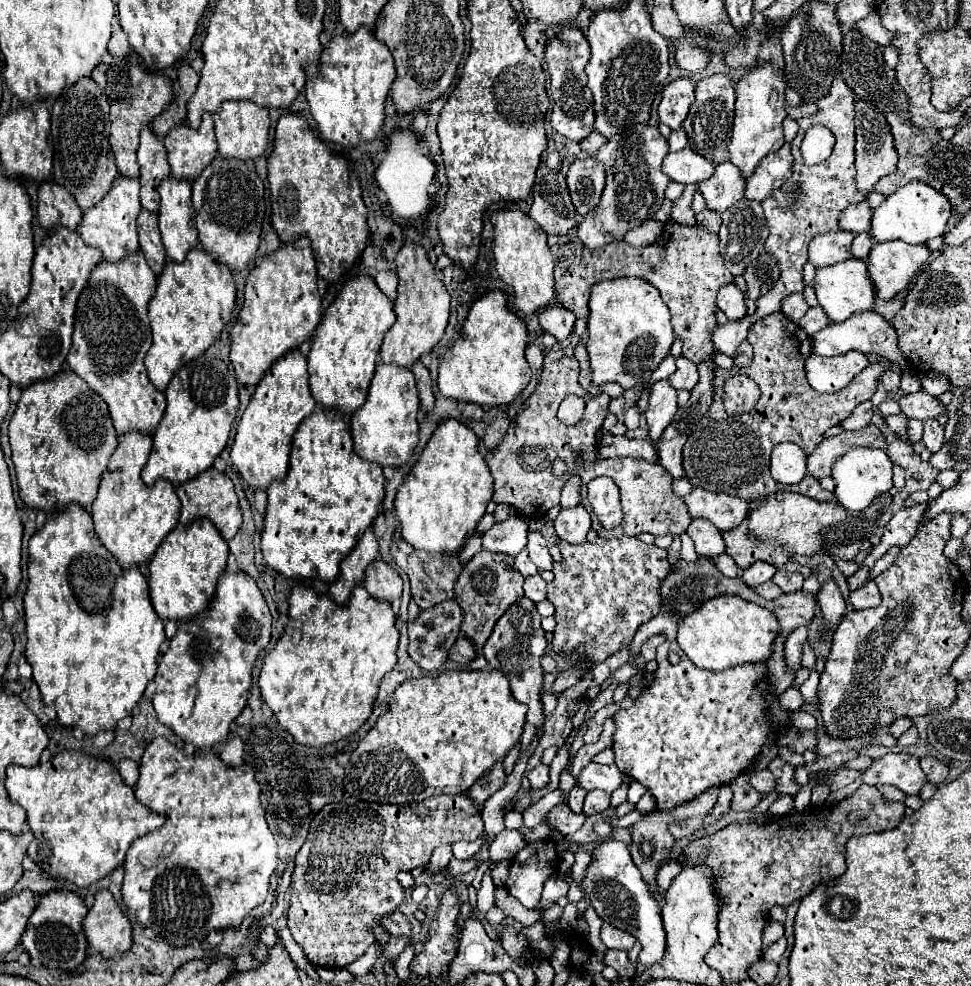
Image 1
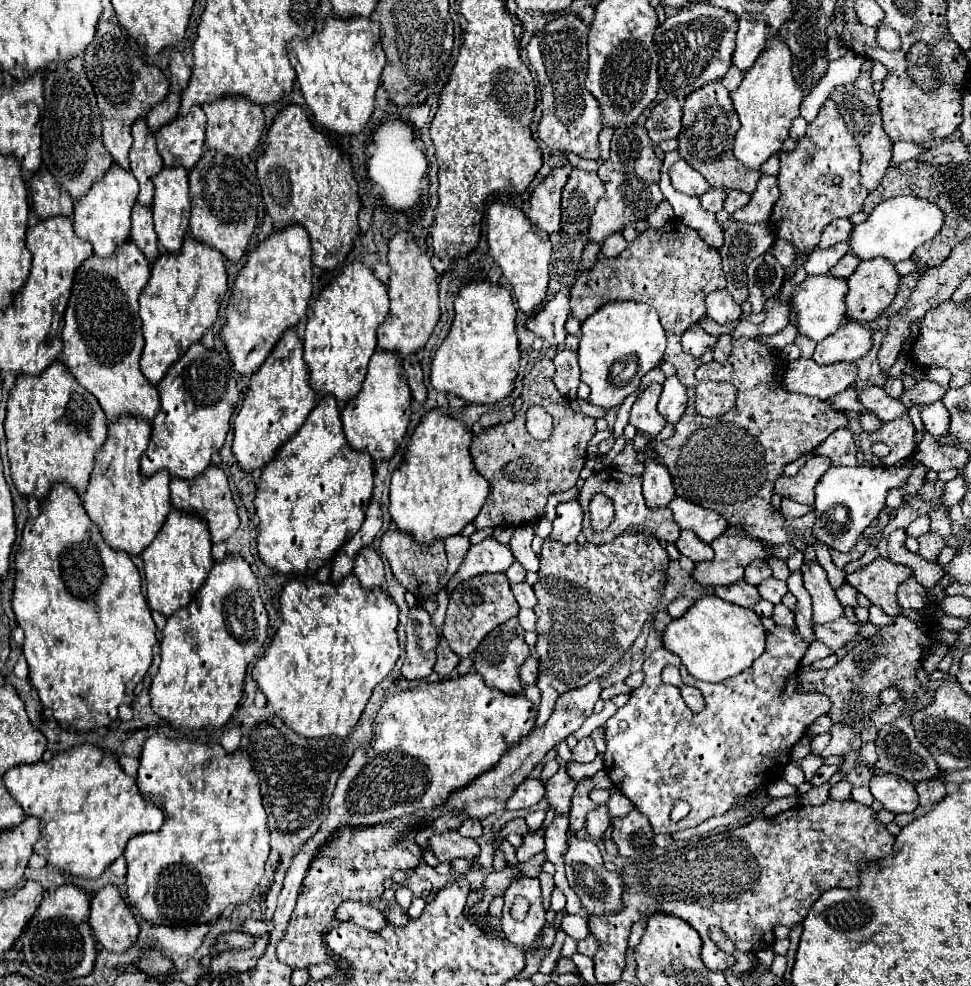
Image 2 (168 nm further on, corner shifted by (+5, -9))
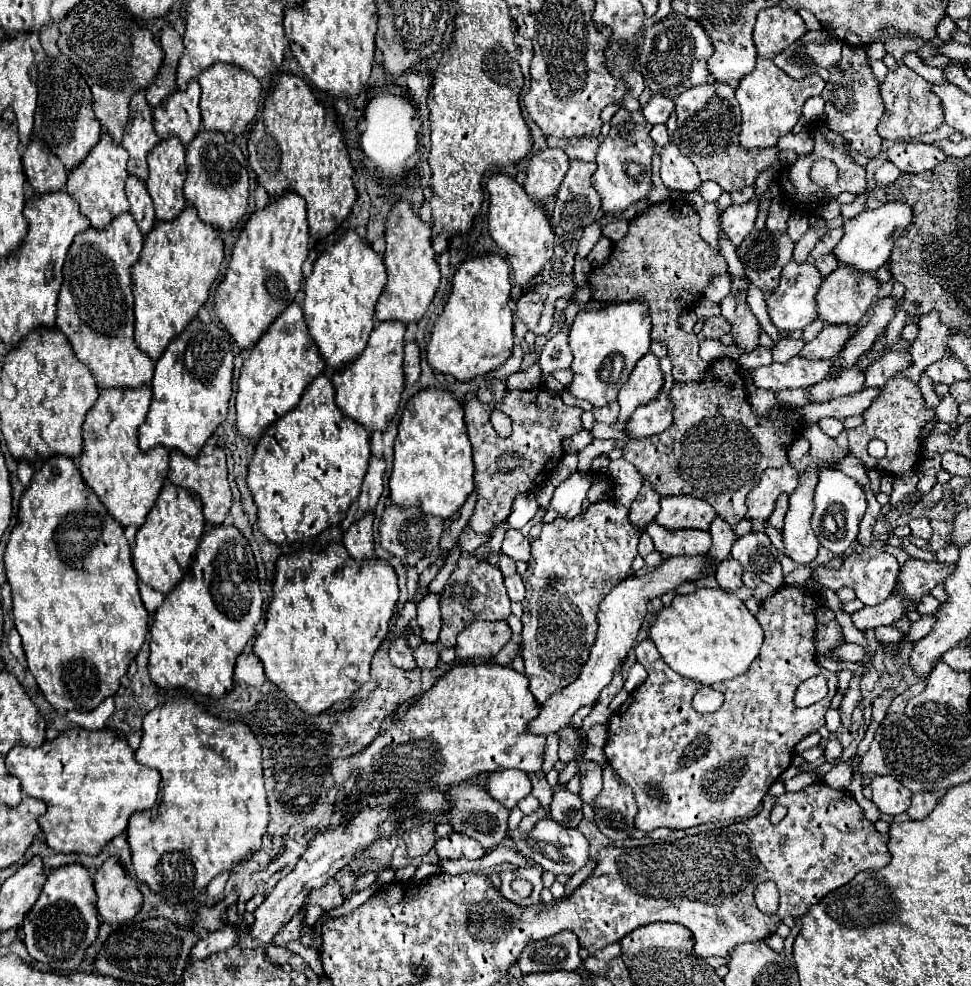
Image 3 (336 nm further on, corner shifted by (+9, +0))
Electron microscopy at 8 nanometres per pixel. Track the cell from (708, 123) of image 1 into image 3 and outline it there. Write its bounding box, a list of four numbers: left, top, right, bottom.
[674,82,780,192]

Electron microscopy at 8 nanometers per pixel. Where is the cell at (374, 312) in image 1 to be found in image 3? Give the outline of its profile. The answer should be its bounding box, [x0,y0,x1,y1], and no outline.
[304,232,386,372]

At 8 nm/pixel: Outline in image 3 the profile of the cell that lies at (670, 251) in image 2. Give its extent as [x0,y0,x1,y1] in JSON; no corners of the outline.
[588,200,728,382]

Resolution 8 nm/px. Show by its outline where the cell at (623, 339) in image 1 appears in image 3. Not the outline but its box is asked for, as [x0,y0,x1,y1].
[568,302,652,406]

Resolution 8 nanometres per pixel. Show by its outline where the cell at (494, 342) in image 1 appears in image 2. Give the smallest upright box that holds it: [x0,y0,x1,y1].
[430,281,520,405]

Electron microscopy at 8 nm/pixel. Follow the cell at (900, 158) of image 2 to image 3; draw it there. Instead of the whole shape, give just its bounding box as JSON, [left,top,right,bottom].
[875,163,900,186]

